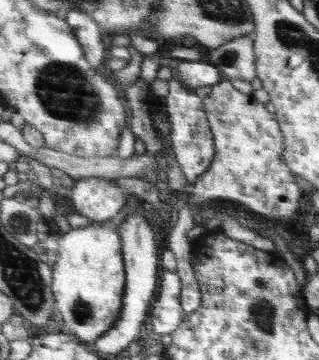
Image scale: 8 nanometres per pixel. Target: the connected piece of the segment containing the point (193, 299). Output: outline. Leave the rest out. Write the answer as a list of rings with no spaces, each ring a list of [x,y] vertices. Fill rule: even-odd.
[[[224,79],[219,84],[212,87],[211,92],[204,98],[204,106],[207,109],[208,122],[211,122],[211,131],[213,134],[213,145],[215,153],[208,170],[202,173],[202,176],[191,184],[189,198],[186,202],[177,204],[176,213],[174,215],[176,225],[173,226],[169,234],[169,249],[175,254],[177,261],[176,273],[181,280],[180,304],[183,315],[186,317],[192,314],[201,303],[201,290],[195,277],[195,270],[190,264],[191,243],[186,236],[195,226],[194,224],[194,208],[202,202],[208,200],[216,200],[216,198],[233,200],[245,204],[248,209],[252,210],[258,216],[263,215],[265,218],[272,216],[272,220],[278,219],[286,214],[294,214],[298,204],[296,198],[300,200],[302,190],[300,186],[294,182],[294,173],[287,165],[287,162],[281,157],[285,150],[285,142],[283,138],[282,128],[278,128],[278,122],[274,120],[274,116],[264,110],[264,106],[260,102],[256,102],[250,94],[242,94],[236,88],[232,88],[229,80]]]

